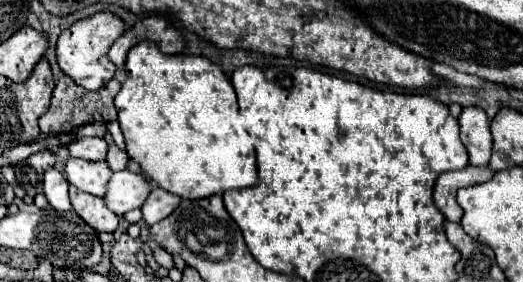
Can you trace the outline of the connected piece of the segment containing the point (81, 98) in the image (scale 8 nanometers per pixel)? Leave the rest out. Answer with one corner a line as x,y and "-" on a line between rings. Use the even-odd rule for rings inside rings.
64,75
54,89
52,95
52,105
50,109
40,117
40,131
46,135
58,135
58,133
72,133
78,127
86,125
86,123
110,123
116,121
116,107
114,107
114,97
120,91
120,81
112,79
108,83
108,87
102,87
98,91
88,91
80,85
76,85
68,75

